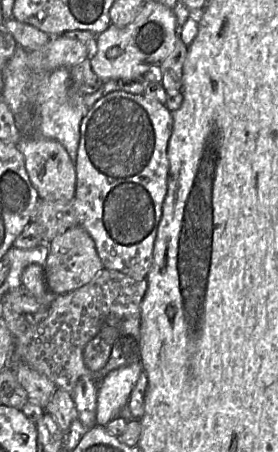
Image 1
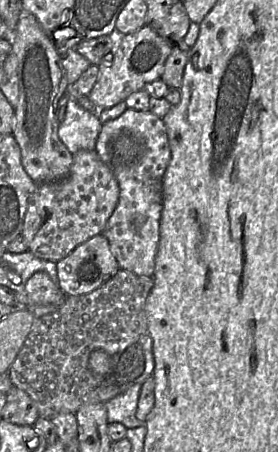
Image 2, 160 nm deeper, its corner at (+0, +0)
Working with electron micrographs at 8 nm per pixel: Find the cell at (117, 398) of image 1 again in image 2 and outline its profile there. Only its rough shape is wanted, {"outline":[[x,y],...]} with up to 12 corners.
{"outline":[[141,384],[105,403],[109,423],[127,429],[145,425],[136,418]]}

